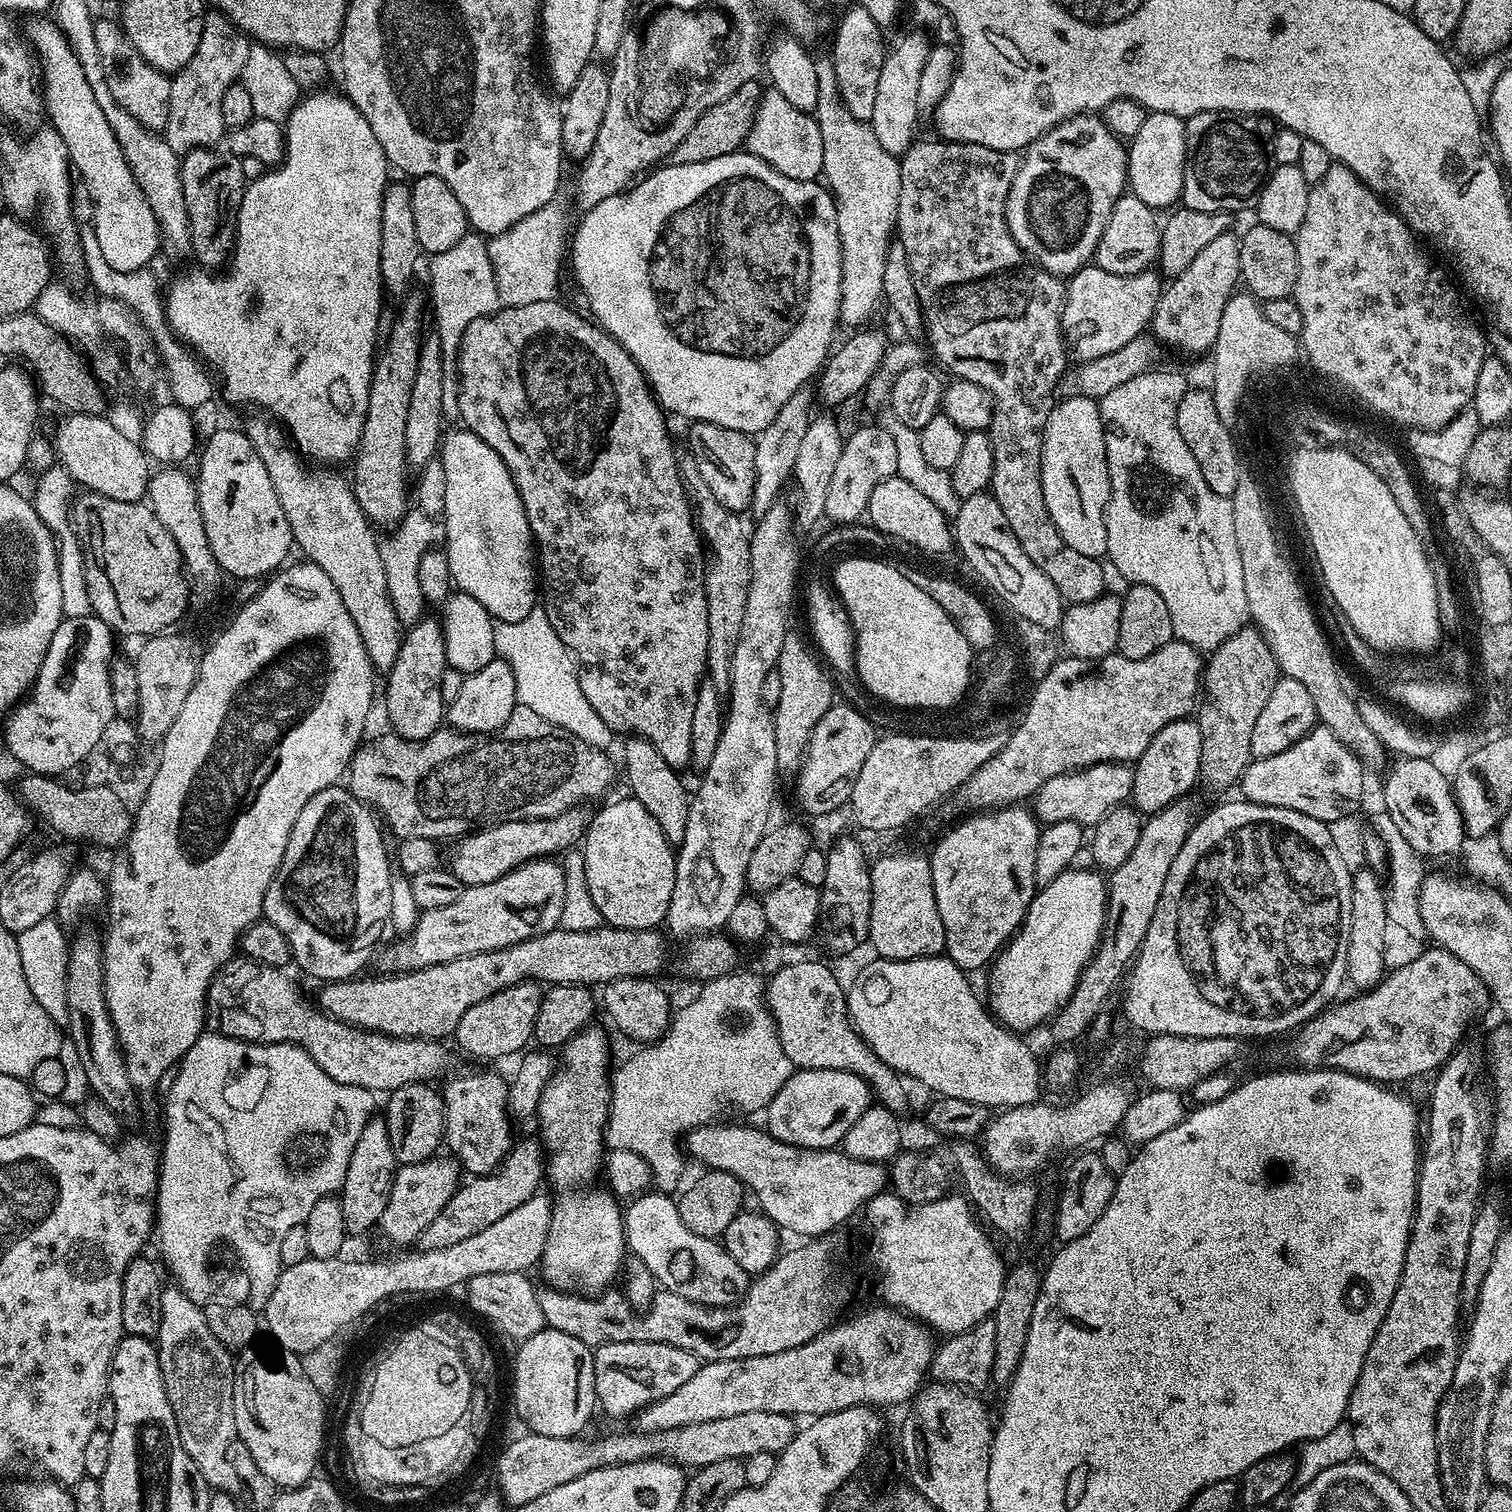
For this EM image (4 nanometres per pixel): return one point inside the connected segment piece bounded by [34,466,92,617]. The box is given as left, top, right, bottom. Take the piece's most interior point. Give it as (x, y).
(54, 495)

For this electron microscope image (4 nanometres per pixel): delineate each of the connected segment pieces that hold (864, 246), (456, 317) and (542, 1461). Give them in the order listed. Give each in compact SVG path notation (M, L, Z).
M817 59L816 73L818 102L814 115L822 133L822 176L836 201L838 238L842 246L840 324L864 326L884 295L882 278L886 271L886 250L896 232L898 194L902 186L900 161L882 150L869 121L854 118L854 114L846 110L831 59Z
M469 232L461 242L450 247L450 249L431 257L430 264L430 308L434 310L435 335L439 338L442 346L442 410L445 421L455 421L460 415L458 406L459 396L459 348L462 334L465 332L470 322L476 321L480 317L490 316L501 308L500 298L497 288L495 270L489 257L487 241L479 233Z
M750 1410L747 1414L734 1414L734 1418L718 1418L714 1422L678 1426L674 1430L631 1431L600 1436L597 1440L584 1440L580 1436L550 1438L523 1434L517 1440L510 1441L496 1460L495 1487L498 1495L509 1509L514 1510L526 1502L534 1502L534 1498L546 1494L546 1490L554 1490L554 1486L566 1486L566 1482L574 1482L574 1478L582 1478L582 1474L590 1474L590 1470L606 1466L659 1458L679 1464L685 1470L695 1470L706 1467L710 1462L739 1460L759 1452L779 1454L796 1437L798 1424L793 1417L777 1412Z

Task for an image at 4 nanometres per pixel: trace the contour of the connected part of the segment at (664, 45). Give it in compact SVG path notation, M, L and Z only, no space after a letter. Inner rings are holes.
M661 8L655 13L656 16L649 22L645 28L642 28L642 43L639 45L639 58L640 58L640 95L638 97L638 116L641 121L647 122L652 126L663 126L672 119L672 115L678 111L679 107L683 104L683 98L685 93L685 81L680 81L680 76L694 76L693 78L707 78L710 77L714 71L714 65L718 60L718 49L721 47L722 41L729 29L729 19L719 10L713 10L712 8L703 8L700 11L682 10L676 8Z

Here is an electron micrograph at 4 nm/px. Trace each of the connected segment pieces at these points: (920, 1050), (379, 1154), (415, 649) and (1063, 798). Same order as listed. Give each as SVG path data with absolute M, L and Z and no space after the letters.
M946 954L939 956L923 956L913 960L886 960L883 958L872 958L872 961L857 974L846 988L848 998L848 1017L852 1019L852 1027L856 1033L882 1058L886 1066L890 1066L901 1077L909 1078L913 1076L920 1084L925 1084L930 1091L936 1092L940 1096L949 1096L950 1098L962 1098L966 1102L978 1102L984 1104L989 1110L1000 1110L1003 1108L1017 1108L1027 1104L1035 1104L1041 1099L1040 1080L1042 1084L1042 1064L1036 1061L1036 1056L1032 1053L1032 1048L1027 1044L1027 1039L1021 1038L1017 1033L1007 1029L991 1011L986 1007L985 1001L976 997L976 992L972 989L969 973L963 972L960 967Z
M380 1114L373 1115L372 1119L364 1123L362 1134L358 1134L358 1142L354 1142L354 1154L350 1154L350 1166L346 1166L344 1185L338 1193L342 1219L346 1222L346 1230L353 1237L379 1225L382 1210L386 1210L397 1167L394 1150L390 1150L390 1138L384 1117Z
M421 618L403 633L398 658L394 658L394 666L386 674L388 685L384 688L384 708L388 711L388 720L392 723L391 731L403 740L425 740L430 734L440 731L446 720L446 705L442 698L442 674L448 667L446 658L446 642L443 626L439 619Z
M1091 764L1076 772L1058 774L1036 791L1034 815L1041 825L1078 822L1095 826L1110 810L1121 807L1132 795L1132 768L1123 764Z

